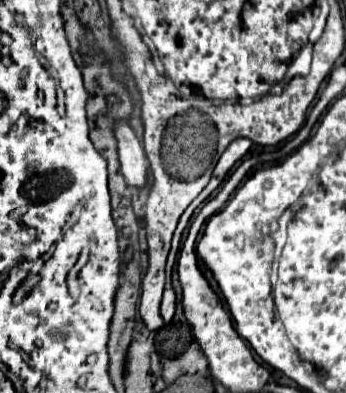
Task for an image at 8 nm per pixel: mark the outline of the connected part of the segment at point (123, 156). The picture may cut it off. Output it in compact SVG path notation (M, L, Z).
M116 122L114 132L118 138L120 166L122 166L122 174L124 174L126 182L134 188L144 188L148 184L150 162L146 158L142 142L134 134L134 130L124 122Z

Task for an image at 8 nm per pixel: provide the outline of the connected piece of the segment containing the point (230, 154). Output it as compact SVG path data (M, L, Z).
M236 138L236 140L226 148L226 152L220 156L220 160L218 160L218 164L216 164L216 168L214 168L214 172L212 172L212 178L210 178L208 186L206 186L206 188L202 190L202 194L192 202L190 208L196 208L200 202L204 202L204 200L224 182L224 178L226 178L226 174L230 172L230 168L250 150L250 146L252 146L250 140L246 140L246 138Z

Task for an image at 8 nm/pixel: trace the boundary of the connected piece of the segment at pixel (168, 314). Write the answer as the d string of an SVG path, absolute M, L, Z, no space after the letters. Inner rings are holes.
M166 280L166 288L164 288L164 298L162 298L162 318L164 322L170 322L174 318L176 312L176 292L172 288L172 280Z

